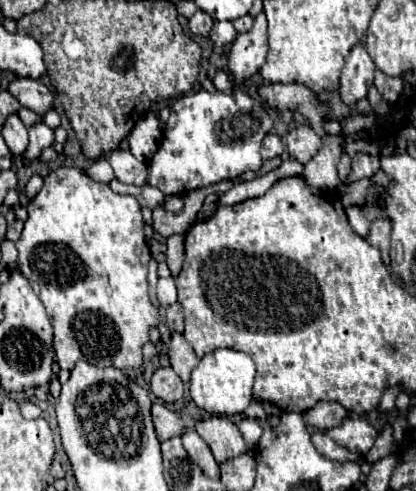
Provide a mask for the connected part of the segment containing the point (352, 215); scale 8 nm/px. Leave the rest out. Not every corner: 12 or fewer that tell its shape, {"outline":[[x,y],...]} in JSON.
{"outline":[[348,207],[346,215],[360,237],[366,237],[370,223],[360,207]]}

